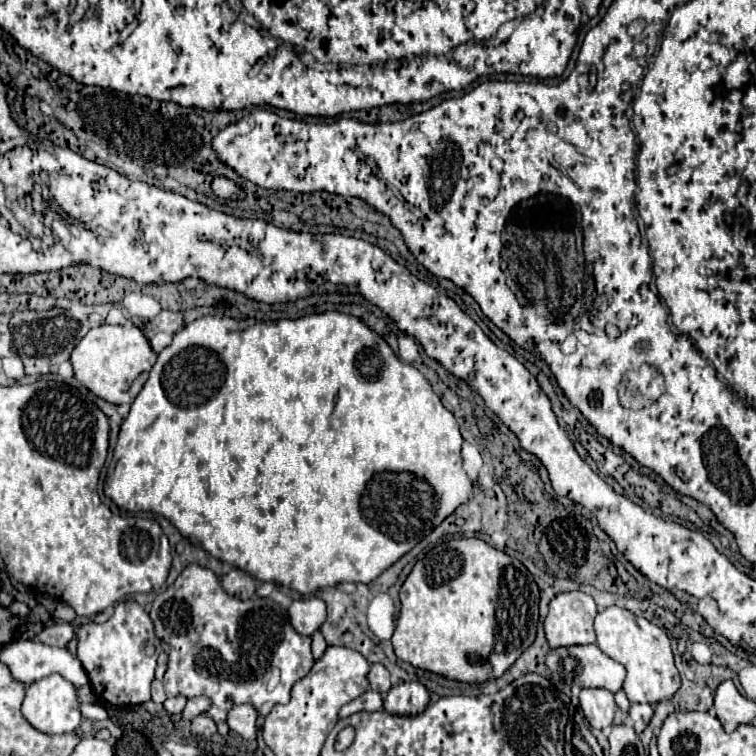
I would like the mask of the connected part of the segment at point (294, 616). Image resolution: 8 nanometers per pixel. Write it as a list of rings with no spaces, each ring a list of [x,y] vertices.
[[[303,597],[295,599],[289,607],[289,619],[291,625],[299,635],[313,635],[325,621],[325,601],[319,597]]]

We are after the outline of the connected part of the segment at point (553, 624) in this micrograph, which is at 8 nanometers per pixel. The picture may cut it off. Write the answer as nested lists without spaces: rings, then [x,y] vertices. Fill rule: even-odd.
[[[583,591],[557,595],[549,603],[549,613],[545,619],[545,635],[551,649],[595,643],[595,615],[597,605],[591,595]]]

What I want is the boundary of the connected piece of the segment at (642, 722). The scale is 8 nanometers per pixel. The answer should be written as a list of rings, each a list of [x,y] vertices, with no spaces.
[[[633,703],[629,709],[629,723],[633,725],[635,733],[641,735],[643,729],[649,725],[653,717],[653,707],[651,705],[641,705],[641,703]]]

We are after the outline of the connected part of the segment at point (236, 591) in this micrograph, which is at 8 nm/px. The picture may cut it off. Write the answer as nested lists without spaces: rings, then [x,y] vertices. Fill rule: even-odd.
[[[231,569],[223,579],[221,579],[223,589],[239,599],[249,599],[255,593],[255,579],[249,577],[247,573],[239,569]]]

